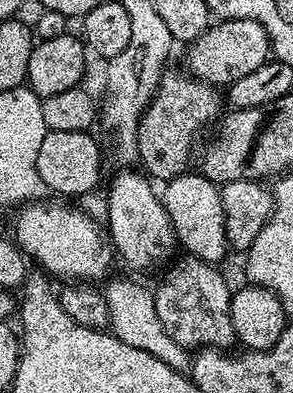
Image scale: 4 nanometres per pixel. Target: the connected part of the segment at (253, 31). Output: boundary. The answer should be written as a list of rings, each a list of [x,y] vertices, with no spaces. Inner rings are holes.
[[[231,19],[210,24],[203,35],[192,41],[188,49],[188,72],[214,87],[227,87],[235,83],[235,79],[251,75],[251,71],[263,67],[263,63],[271,57],[271,42],[267,31],[263,31],[255,19]]]

